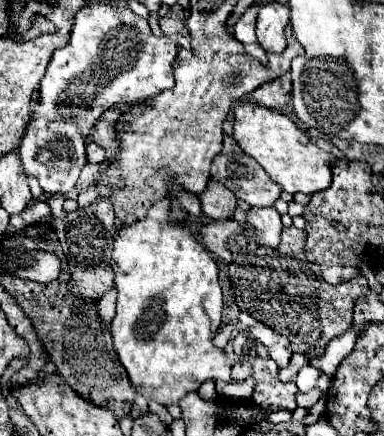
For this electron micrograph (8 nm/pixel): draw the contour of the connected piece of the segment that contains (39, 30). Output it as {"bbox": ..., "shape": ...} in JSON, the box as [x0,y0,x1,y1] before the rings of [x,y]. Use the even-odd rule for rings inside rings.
{"bbox":[24,17,56,39],"shape":[[[38,17],[38,21],[32,25],[32,29],[24,35],[24,39],[32,39],[32,37],[38,37],[38,35],[42,35],[42,33],[52,33],[52,31],[56,31],[54,29],[54,25],[48,21],[48,19],[40,19]]]}

